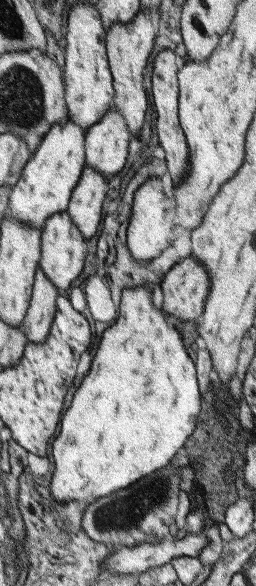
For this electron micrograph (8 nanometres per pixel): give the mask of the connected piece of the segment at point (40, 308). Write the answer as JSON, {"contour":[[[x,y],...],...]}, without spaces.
{"contour":[[[40,267],[36,278],[32,309],[29,310],[28,318],[21,327],[21,330],[27,332],[30,342],[37,344],[48,342],[60,310],[60,298],[67,293],[49,278],[43,267]]]}

